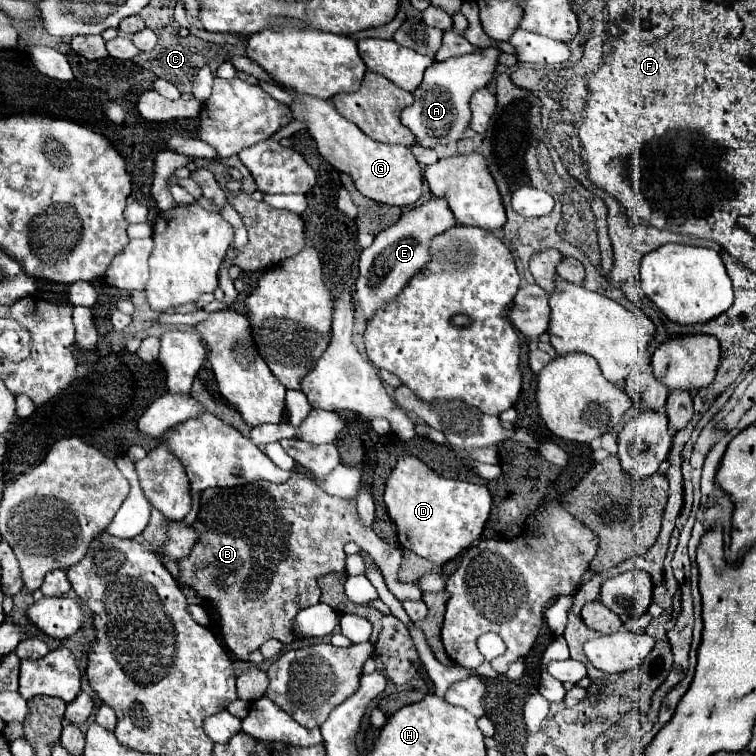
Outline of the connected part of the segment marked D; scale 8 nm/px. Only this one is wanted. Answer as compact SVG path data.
M406 456L396 462L386 480L384 504L398 528L400 546L442 568L480 538L492 508L492 496L480 484L438 476L420 458Z

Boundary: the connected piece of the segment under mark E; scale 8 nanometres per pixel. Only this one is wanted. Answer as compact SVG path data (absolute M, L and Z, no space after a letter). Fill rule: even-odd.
M430 198L420 208L414 208L400 216L396 224L386 228L374 238L374 244L366 248L360 256L360 276L356 282L356 302L364 312L364 318L370 320L372 314L386 302L394 300L402 288L408 284L408 280L426 266L430 260L428 244L432 236L442 234L444 230L452 228L456 224L452 210L448 208L446 200Z

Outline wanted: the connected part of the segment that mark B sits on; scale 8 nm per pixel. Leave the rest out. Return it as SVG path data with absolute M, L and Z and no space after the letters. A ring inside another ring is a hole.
M302 474L292 476L286 484L258 482L224 490L208 488L202 492L202 508L194 528L200 538L192 554L178 562L180 584L194 588L216 608L228 650L244 662L266 640L282 640L284 644L296 640L296 614L320 600L316 578L344 570L342 548L350 540L372 554L382 568L388 590L398 600L422 598L418 586L398 582L402 550L364 528L352 500L326 494ZM258 526L262 526L262 562L254 554Z

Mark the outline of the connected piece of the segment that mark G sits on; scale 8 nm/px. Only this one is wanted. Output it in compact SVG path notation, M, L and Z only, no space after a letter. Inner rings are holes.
M290 92L296 102L290 106L296 120L308 122L308 130L316 140L320 156L336 170L348 174L358 192L370 200L390 206L410 206L424 194L422 168L412 156L410 148L400 144L382 144L366 136L356 124L336 112L336 108L318 98L310 98L298 92Z

